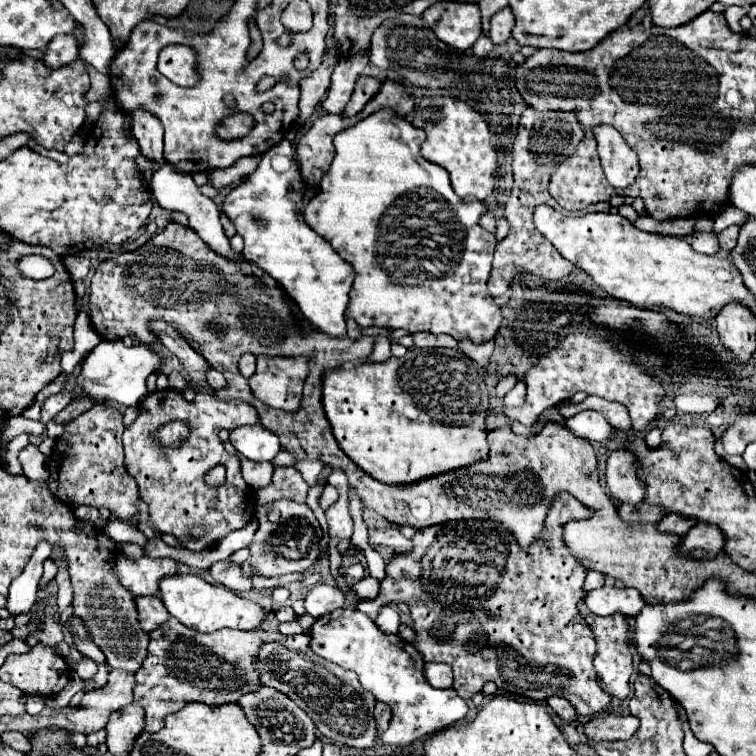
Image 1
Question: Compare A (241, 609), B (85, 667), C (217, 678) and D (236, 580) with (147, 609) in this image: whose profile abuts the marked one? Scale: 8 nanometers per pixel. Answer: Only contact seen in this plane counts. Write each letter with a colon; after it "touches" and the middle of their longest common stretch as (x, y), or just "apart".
A: touches (164, 605)
B: apart
C: touches (159, 625)
D: apart

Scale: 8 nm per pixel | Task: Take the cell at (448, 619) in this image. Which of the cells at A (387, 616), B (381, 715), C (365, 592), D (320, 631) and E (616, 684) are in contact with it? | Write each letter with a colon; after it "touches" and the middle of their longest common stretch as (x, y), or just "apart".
A: touches (381, 606)
B: apart
C: touches (378, 594)
D: touches (418, 651)
E: touches (594, 640)

